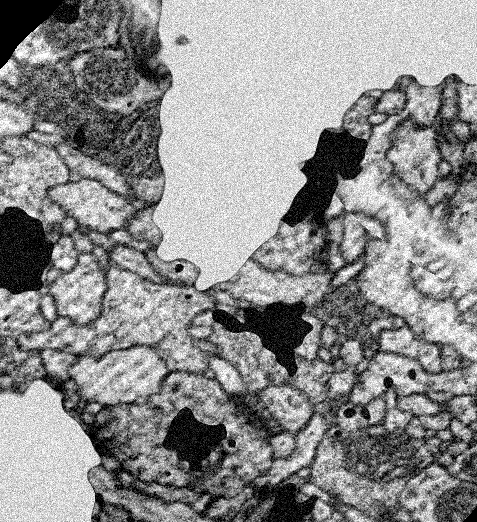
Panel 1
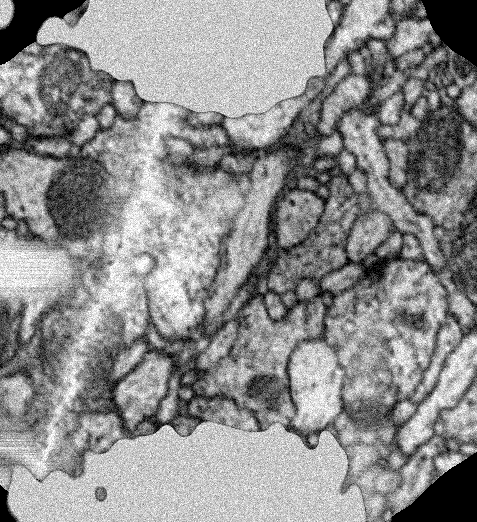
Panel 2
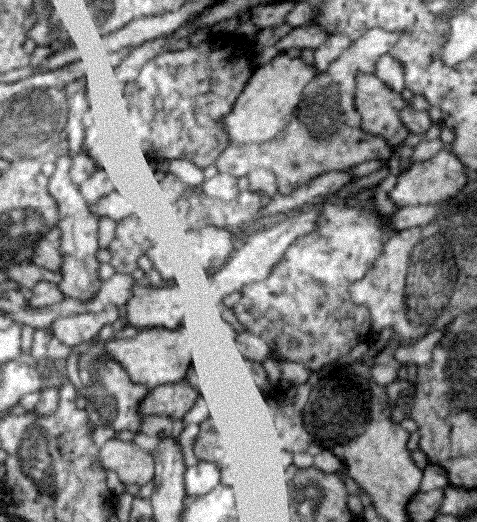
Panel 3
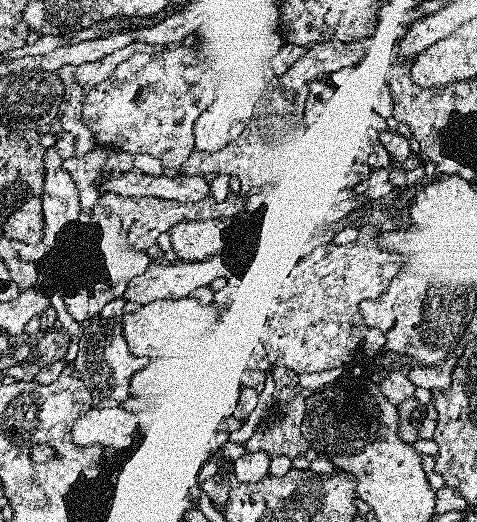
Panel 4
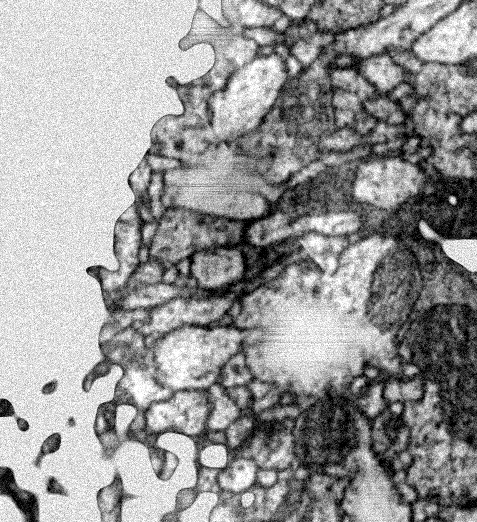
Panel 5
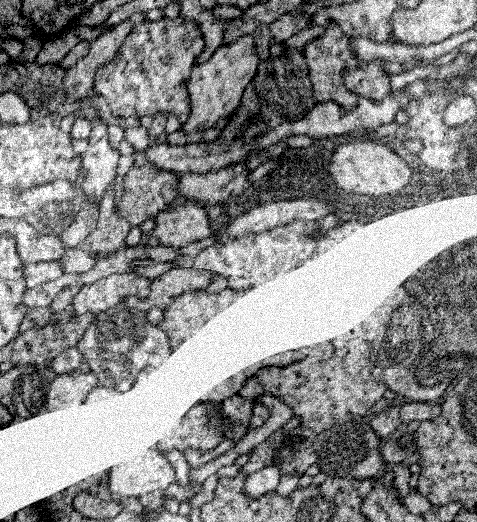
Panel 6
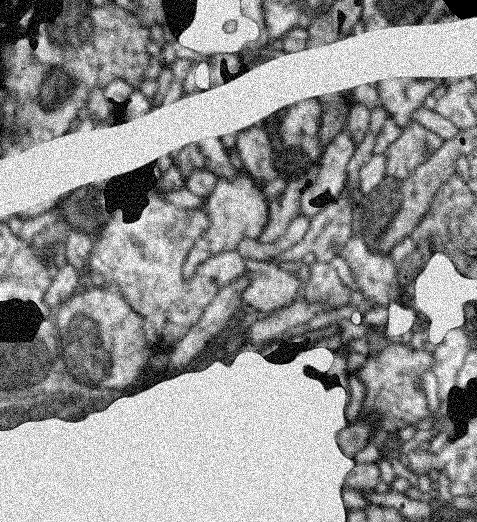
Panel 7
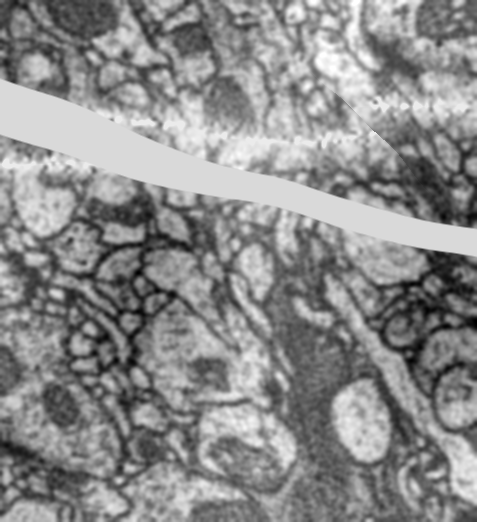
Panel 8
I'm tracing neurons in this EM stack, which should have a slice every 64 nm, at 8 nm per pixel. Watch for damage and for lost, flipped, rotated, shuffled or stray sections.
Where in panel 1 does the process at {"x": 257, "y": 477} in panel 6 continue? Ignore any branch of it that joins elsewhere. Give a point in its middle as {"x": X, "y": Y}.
{"x": 390, "y": 101}

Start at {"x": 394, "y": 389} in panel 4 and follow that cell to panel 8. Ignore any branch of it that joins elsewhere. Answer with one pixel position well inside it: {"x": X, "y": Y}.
{"x": 141, "y": 414}

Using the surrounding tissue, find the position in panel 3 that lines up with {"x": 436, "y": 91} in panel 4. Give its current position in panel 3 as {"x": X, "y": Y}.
{"x": 464, "y": 63}

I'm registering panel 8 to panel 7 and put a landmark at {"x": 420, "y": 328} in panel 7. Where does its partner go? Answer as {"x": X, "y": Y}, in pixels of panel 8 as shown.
{"x": 331, "y": 114}

